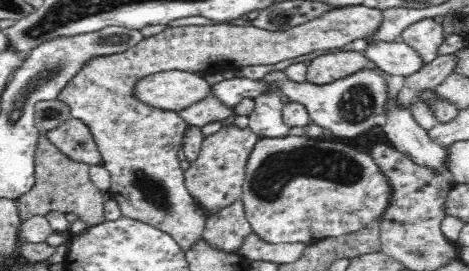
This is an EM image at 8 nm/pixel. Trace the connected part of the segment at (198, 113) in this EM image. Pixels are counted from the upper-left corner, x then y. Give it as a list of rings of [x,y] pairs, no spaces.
[[[213,94],[209,95],[209,98],[189,106],[187,110],[181,111],[183,120],[189,125],[197,127],[205,126],[209,122],[222,121],[233,116],[236,116],[235,108],[227,107]]]

